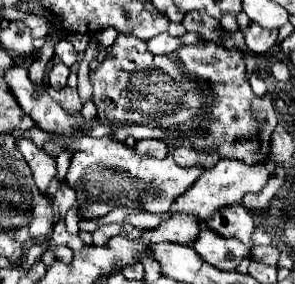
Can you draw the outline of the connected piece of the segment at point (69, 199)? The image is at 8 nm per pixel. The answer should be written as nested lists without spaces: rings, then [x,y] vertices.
[[[62,179],[62,181],[58,181],[58,191],[56,191],[56,193],[54,193],[54,197],[50,199],[50,203],[52,203],[52,205],[56,205],[56,207],[60,209],[60,219],[58,219],[58,221],[64,221],[66,211],[78,203],[74,187],[72,187],[72,185],[68,185],[64,179]]]

